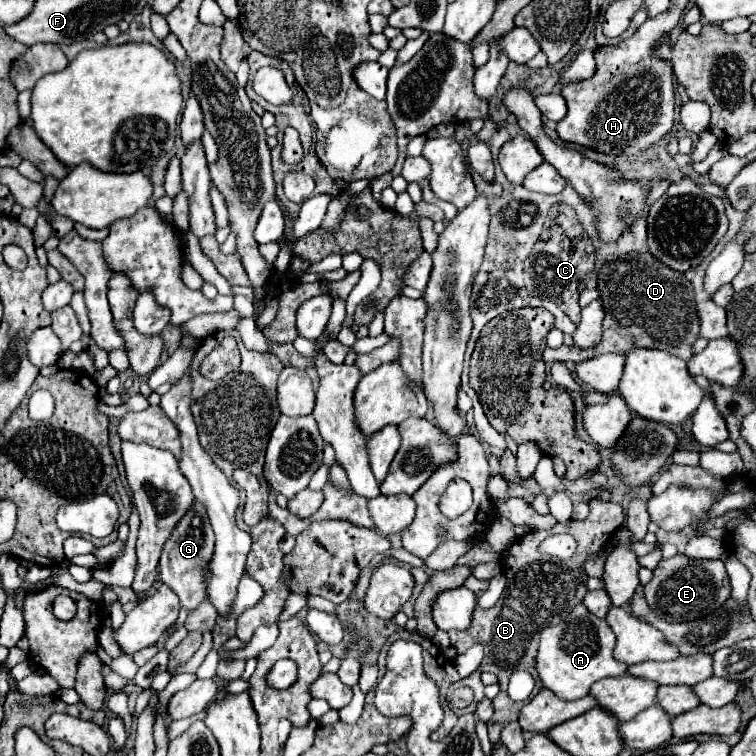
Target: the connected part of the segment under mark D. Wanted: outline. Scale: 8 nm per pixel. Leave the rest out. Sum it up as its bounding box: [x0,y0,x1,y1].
[544,252,700,362]

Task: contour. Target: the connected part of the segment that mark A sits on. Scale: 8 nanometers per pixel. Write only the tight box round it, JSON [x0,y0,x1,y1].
[536,604,626,700]

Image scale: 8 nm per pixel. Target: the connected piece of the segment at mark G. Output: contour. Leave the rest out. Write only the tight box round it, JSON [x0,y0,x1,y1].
[160,500,214,612]

